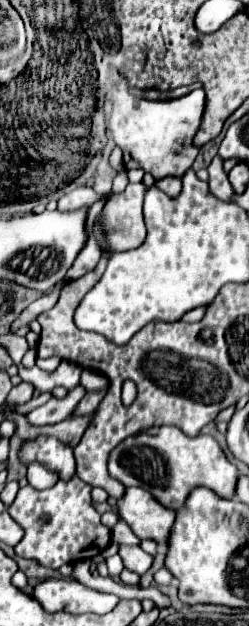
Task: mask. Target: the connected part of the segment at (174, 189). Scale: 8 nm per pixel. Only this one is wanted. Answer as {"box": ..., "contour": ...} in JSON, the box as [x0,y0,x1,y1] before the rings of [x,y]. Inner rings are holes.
{"box":[154,176,182,196],"contour":[[[166,176],[162,180],[156,180],[154,186],[158,186],[162,192],[168,192],[170,196],[174,196],[174,194],[178,194],[182,190],[182,184],[180,184],[178,176]]]}

